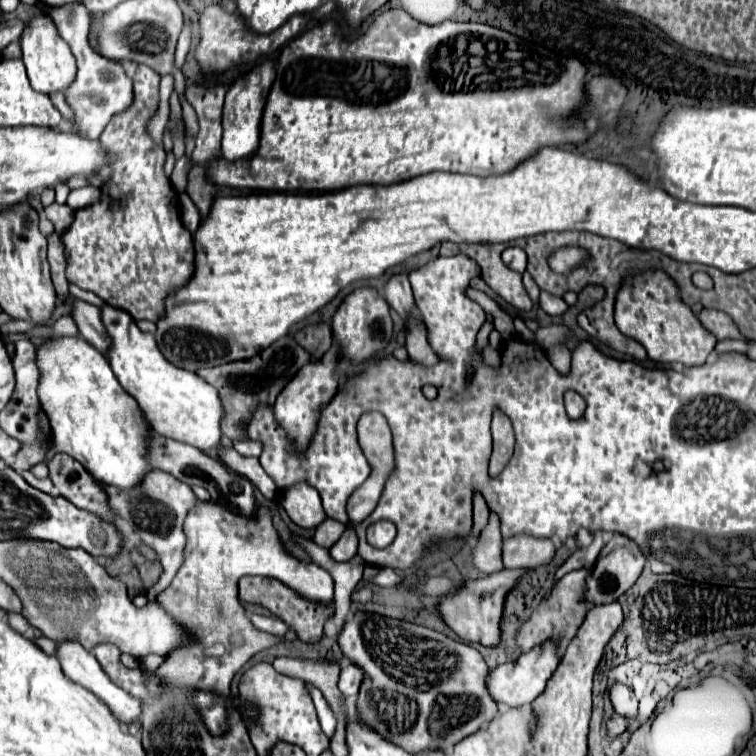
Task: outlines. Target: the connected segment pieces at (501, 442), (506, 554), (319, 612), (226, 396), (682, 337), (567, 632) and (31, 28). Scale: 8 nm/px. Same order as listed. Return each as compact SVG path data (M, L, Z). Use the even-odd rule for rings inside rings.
M494 409L494 415L492 415L492 439L494 439L494 443L492 443L494 447L492 447L490 467L488 467L490 477L498 475L504 469L504 465L508 463L508 459L514 451L512 423L500 409Z
M514 535L502 543L502 561L506 569L528 569L538 563L548 563L554 555L550 539L538 539L530 535Z
M242 577L240 583L240 599L248 601L248 603L258 603L264 605L266 609L270 609L276 617L280 617L290 629L296 631L298 639L312 643L318 641L322 637L322 627L326 623L326 619L334 613L334 607L318 607L318 603L306 603L306 599L302 599L300 595L294 595L292 591L288 591L286 585L278 583L276 579L266 579L266 577Z
M288 335L288 339L278 339L278 343L272 343L266 351L260 351L254 359L232 361L232 363L224 363L218 367L210 367L210 369L198 369L196 373L206 383L216 387L220 401L226 407L226 419L222 421L224 435L232 441L246 441L248 439L248 425L252 421L254 411L260 405L272 407L276 397L282 393L282 389L290 383L290 379L306 363L310 363L310 353L306 353L306 349L302 349L294 341L294 337Z
M644 271L626 279L616 295L616 327L642 343L648 357L656 363L704 365L716 345L716 339L700 325L690 307L678 299L678 289L664 271Z
M582 567L578 571L570 571L568 575L564 575L552 589L550 597L544 599L532 613L532 617L520 627L520 631L516 633L516 645L522 653L528 653L532 647L542 645L546 641L554 641L558 647L564 641L572 641L580 629L580 625L586 619L588 613L588 603L584 599L586 593L586 575L588 575L588 567Z
M46 15L30 19L20 43L22 43L22 53L24 53L22 61L26 65L32 89L38 93L44 93L44 95L66 93L68 87L76 79L76 59L74 59L70 47L60 39L60 35L54 27L54 21Z

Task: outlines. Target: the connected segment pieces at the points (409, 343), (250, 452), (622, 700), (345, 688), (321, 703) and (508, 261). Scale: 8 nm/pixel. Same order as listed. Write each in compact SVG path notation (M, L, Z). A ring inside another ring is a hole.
M414 321L414 325L406 325L406 351L412 361L426 367L432 367L440 361L426 341L426 327L418 321Z
M246 441L246 443L234 443L234 449L244 457L260 457L262 443L260 441Z
M614 683L610 687L610 701L616 713L624 715L624 717L636 717L638 711L638 699L634 695L634 691L622 683Z
M350 661L344 663L344 667L340 671L340 691L342 691L342 695L356 699L360 685L362 685L362 679L364 679L364 669L360 669L358 665L354 665Z
M306 683L305 685L306 689L308 689L308 693L310 693L310 697L312 697L318 721L320 721L320 725L322 725L324 735L326 735L328 739L334 737L334 731L336 731L336 717L334 716L334 712L319 689L310 683Z
M508 247L502 253L502 261L508 269L516 271L516 273L524 273L526 271L526 253L520 247Z

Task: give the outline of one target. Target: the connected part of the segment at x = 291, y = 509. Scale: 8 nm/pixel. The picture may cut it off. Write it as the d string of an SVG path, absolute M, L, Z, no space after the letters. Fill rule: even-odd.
M294 483L290 489L282 493L280 503L286 509L288 517L300 527L318 527L326 519L320 495L308 483Z

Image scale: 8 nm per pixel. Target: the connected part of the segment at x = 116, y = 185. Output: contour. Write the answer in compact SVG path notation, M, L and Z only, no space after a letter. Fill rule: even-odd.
M120 61L130 77L134 79L134 107L120 115L114 115L112 121L102 131L100 139L106 147L114 147L122 159L112 167L112 181L102 189L102 197L88 209L78 209L74 213L74 223L66 233L62 233L64 255L66 255L66 279L68 283L78 285L80 289L96 293L108 305L124 309L132 319L142 321L160 321L166 315L166 297L180 287L186 287L194 277L194 243L192 235L184 229L178 211L178 193L164 175L166 153L162 147L156 147L146 133L146 121L158 107L158 83L160 75L146 65Z

